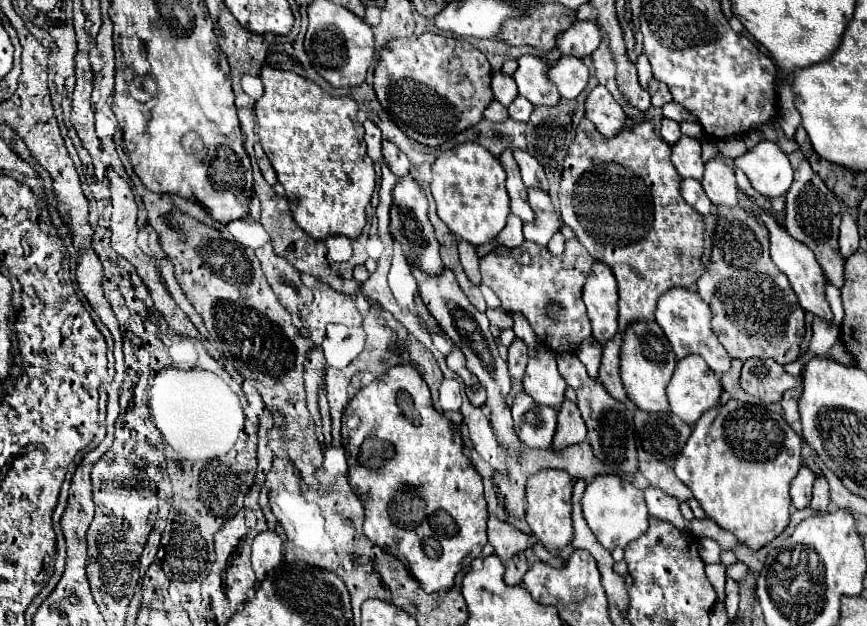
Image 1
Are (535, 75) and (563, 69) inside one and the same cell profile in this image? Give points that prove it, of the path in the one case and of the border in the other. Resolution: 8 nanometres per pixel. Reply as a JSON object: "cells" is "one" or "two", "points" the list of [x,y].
{"cells":"two","points":[[547,61],[547,77],[557,86],[557,89],[561,94],[561,98]]}

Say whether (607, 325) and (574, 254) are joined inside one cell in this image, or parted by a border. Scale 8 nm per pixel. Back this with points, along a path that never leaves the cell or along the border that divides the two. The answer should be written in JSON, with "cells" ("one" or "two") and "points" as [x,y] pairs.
{"cells":"two","points":[[592,337],[592,327],[582,300],[582,290],[596,260]]}

